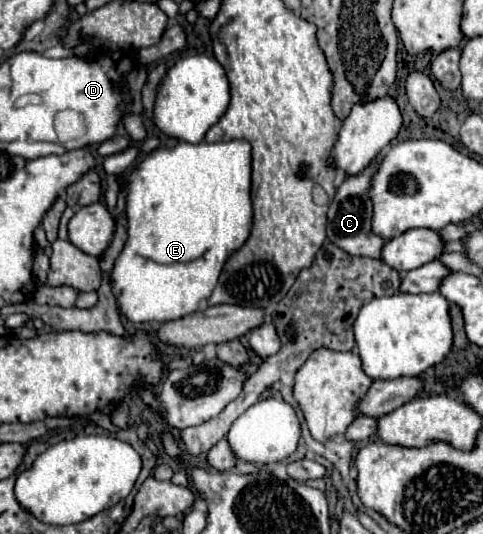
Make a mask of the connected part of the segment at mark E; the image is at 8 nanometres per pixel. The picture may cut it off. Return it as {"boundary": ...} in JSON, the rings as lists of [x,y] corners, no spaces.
{"boundary":[[[227,141],[227,143],[177,143],[171,149],[157,149],[153,151],[149,157],[145,157],[143,163],[139,163],[135,169],[131,169],[129,177],[127,177],[127,187],[129,187],[129,195],[127,195],[127,241],[125,247],[121,251],[121,255],[117,257],[113,271],[109,273],[111,279],[111,289],[117,297],[117,303],[121,307],[121,311],[133,321],[133,323],[153,323],[153,321],[175,321],[181,319],[189,313],[195,313],[199,309],[199,303],[203,299],[209,299],[217,279],[221,275],[221,269],[225,265],[225,261],[237,251],[241,249],[241,245],[249,239],[251,233],[251,225],[253,225],[253,205],[251,205],[251,145],[247,141]]]}

